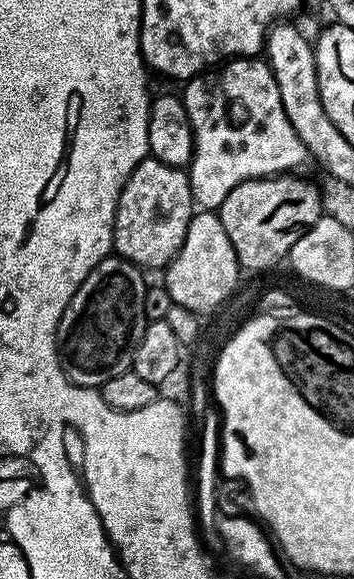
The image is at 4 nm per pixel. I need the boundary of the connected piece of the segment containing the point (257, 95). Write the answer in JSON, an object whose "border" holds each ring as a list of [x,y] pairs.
{"border":[[[235,57],[225,63],[219,64],[217,67],[211,68],[207,72],[199,73],[197,77],[191,77],[189,81],[185,82],[183,89],[186,90],[181,90],[180,96],[186,108],[186,117],[190,121],[190,130],[194,132],[194,154],[190,160],[188,172],[192,195],[194,196],[194,204],[199,210],[217,211],[224,203],[224,199],[228,199],[228,191],[240,187],[240,183],[251,181],[257,177],[290,175],[298,171],[298,168],[305,161],[308,161],[308,154],[304,143],[300,143],[300,135],[296,135],[296,131],[292,131],[292,123],[288,123],[288,115],[284,115],[284,103],[280,103],[280,87],[276,87],[276,79],[270,70],[269,61],[259,59],[258,57]]]}

